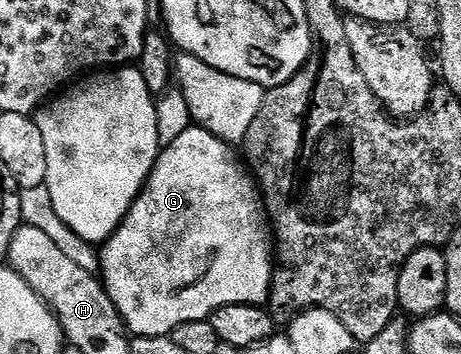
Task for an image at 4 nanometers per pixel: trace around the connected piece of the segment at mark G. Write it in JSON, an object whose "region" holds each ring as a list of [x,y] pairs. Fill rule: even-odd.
{"region":[[[192,127],[185,135],[173,139],[173,143],[160,152],[147,182],[143,184],[143,192],[131,205],[131,210],[125,215],[119,229],[108,241],[102,242],[99,254],[101,280],[109,299],[117,307],[119,316],[128,334],[135,337],[165,337],[171,334],[181,323],[190,321],[206,321],[213,311],[230,305],[263,305],[271,292],[271,274],[273,272],[273,241],[269,236],[269,218],[263,203],[263,194],[251,170],[241,160],[240,154],[235,153],[230,144],[217,139],[209,131]]]}

